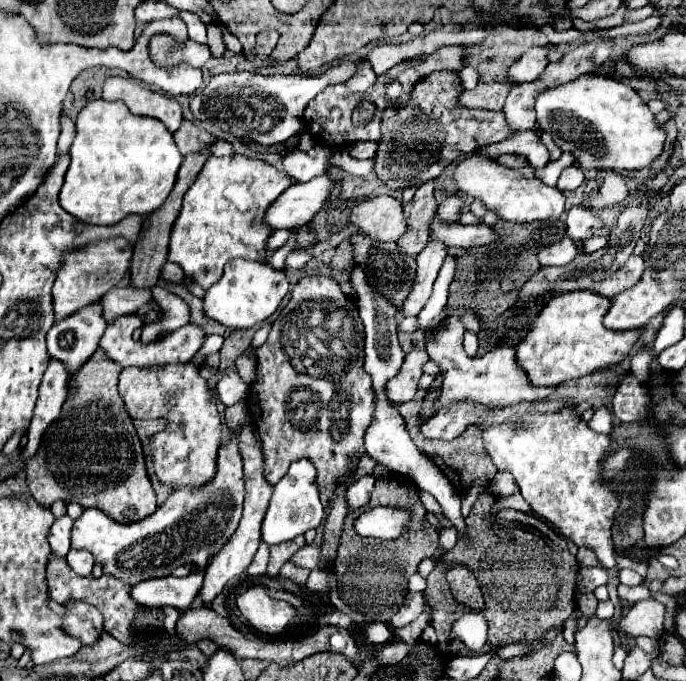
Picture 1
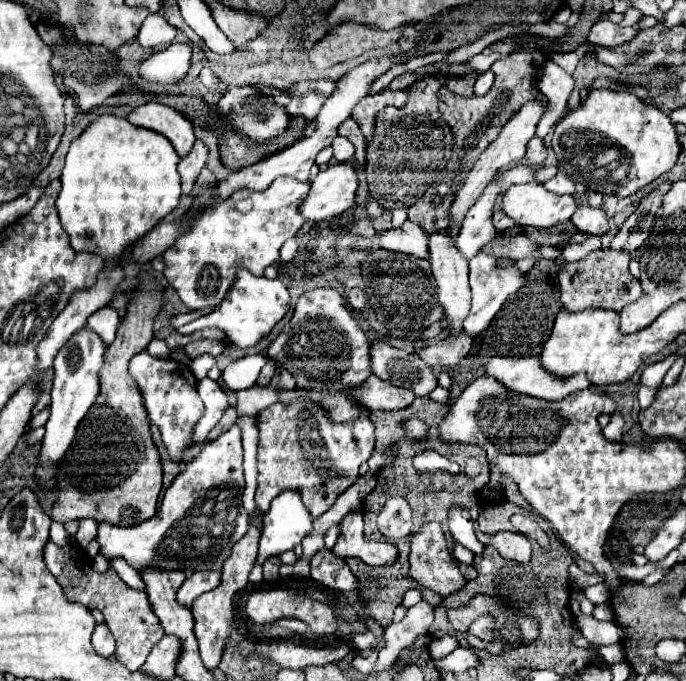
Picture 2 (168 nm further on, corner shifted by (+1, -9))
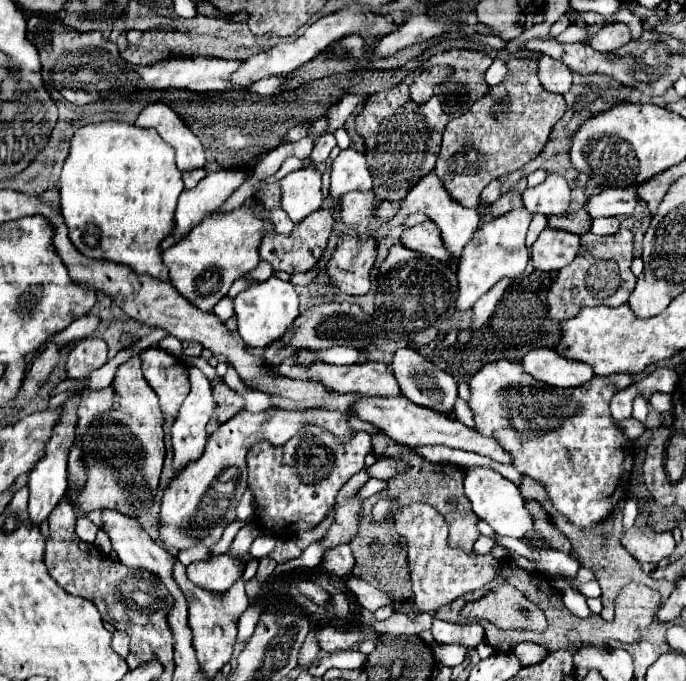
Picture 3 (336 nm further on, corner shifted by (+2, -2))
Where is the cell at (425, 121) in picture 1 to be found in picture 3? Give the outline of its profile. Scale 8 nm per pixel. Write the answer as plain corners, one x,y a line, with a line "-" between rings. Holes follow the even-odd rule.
409,81
383,93
373,93
355,117
355,129
365,141
365,157
373,177
377,199
401,201
405,195
435,169
441,147
441,133
425,117
425,105
417,105
409,95

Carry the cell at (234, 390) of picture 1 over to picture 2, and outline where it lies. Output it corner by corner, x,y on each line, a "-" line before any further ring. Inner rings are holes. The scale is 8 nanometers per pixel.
202,378
198,380
198,394
204,402
204,414
202,418
196,422
190,438
192,444
202,444
208,436
208,432
216,426
216,422
222,418
224,410
228,408
228,400
226,400
226,392
222,390
222,386
210,378

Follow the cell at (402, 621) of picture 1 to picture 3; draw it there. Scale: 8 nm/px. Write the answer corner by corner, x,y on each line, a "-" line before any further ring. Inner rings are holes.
413,503
401,507
393,515
395,529
403,537
409,557
409,575
413,581
413,603
419,613
435,613
439,607
451,603
463,593
481,589
499,575
501,559
487,555
465,555
461,549
453,549
447,543
447,523
443,515
425,503

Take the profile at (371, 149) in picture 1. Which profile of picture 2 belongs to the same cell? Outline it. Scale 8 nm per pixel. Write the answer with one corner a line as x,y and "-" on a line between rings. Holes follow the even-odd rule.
336,136
334,138
334,142
332,142
332,148
334,148
334,158
338,160
338,162
348,162
352,156
354,156
354,146
352,146
352,142
348,140
348,138
344,138
344,136

